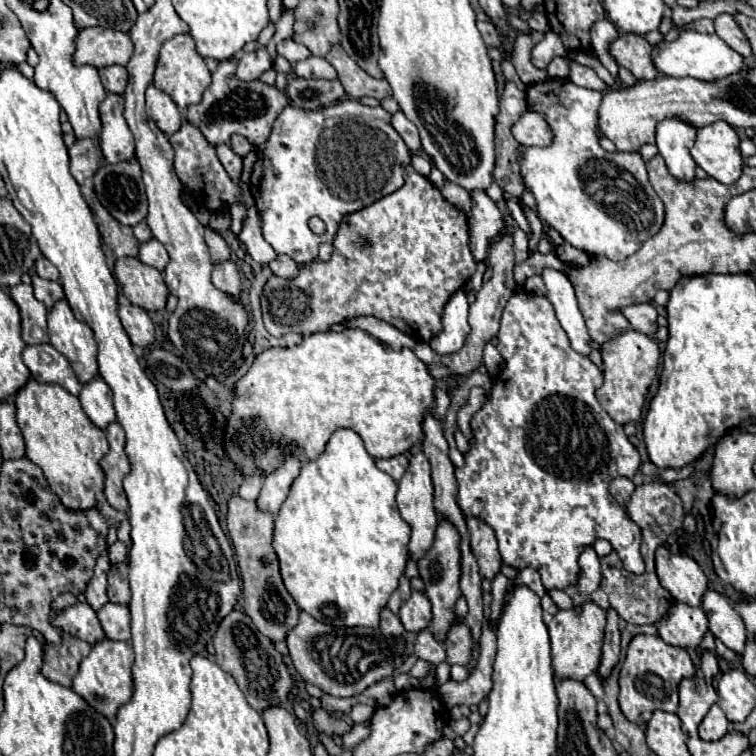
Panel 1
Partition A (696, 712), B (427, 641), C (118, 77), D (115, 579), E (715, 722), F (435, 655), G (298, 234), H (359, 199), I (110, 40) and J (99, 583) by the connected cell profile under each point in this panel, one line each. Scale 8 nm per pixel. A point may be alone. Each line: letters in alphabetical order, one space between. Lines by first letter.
A
B F
C
D
E
G H
I
J

